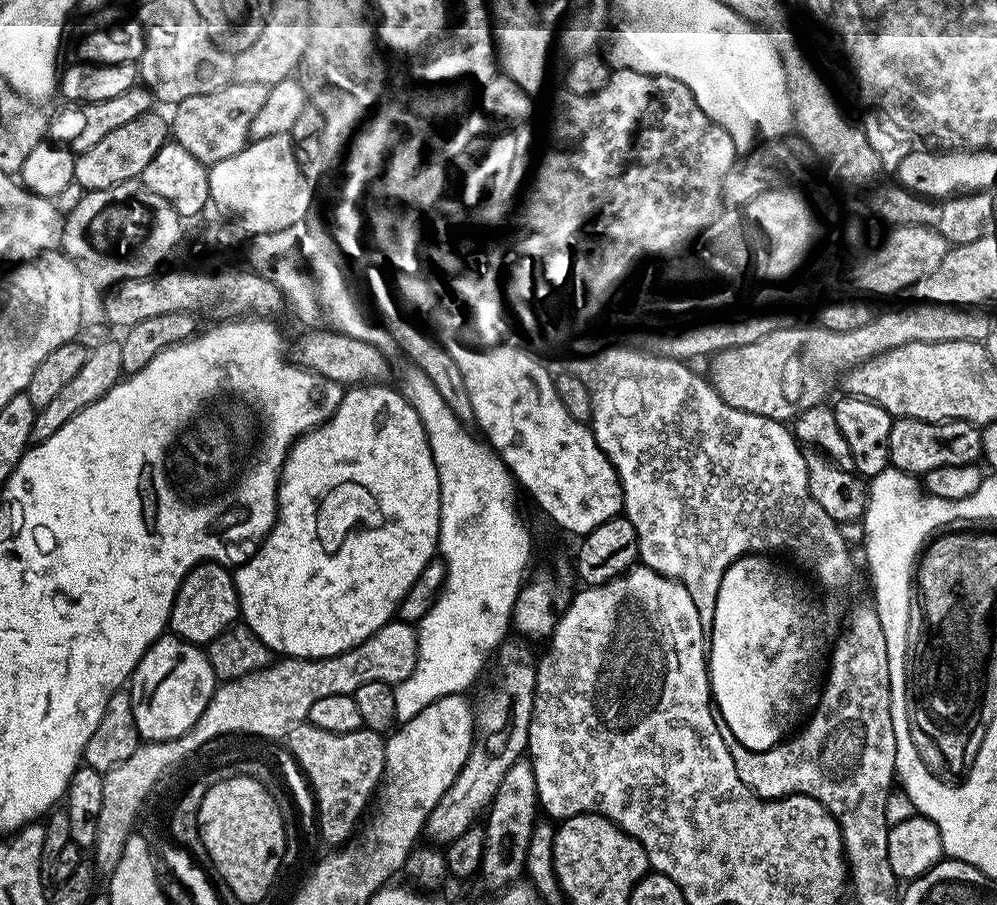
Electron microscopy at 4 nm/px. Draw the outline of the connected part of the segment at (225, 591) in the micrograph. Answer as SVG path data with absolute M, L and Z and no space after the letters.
M209 562L194 566L184 575L178 586L170 610L168 628L171 635L197 646L207 646L218 634L237 623L240 616L240 599L236 593L233 573L223 564Z

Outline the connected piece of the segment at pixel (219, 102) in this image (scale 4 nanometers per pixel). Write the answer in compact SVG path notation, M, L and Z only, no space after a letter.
M238 80L223 84L213 92L194 94L194 98L186 98L182 103L175 105L174 136L190 150L190 154L201 158L219 158L236 152L236 136L242 135L243 132L245 135L246 125L254 118L254 114L258 114L258 106L266 102L269 89L269 85L261 80Z

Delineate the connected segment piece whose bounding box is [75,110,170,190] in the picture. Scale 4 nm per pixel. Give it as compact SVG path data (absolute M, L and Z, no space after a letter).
M147 112L134 118L134 122L126 122L126 126L118 126L118 130L110 130L110 134L106 134L106 138L98 142L98 146L90 146L88 152L77 155L75 183L85 184L88 188L107 190L127 180L143 177L154 156L170 140L169 121L167 124L158 112Z

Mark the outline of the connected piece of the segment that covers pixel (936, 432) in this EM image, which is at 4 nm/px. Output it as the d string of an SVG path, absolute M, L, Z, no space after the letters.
M907 418L893 419L892 428L888 431L888 459L891 467L909 474L923 474L936 470L938 466L962 466L976 464L981 459L981 429L969 420L910 420Z

